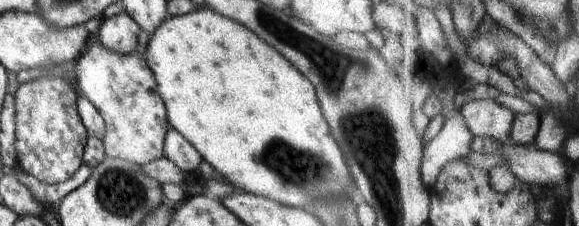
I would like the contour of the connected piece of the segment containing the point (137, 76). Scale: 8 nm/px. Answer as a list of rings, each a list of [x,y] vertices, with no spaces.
[[[100,42],[90,43],[73,62],[64,62],[60,67],[49,66],[48,72],[50,74],[62,73],[62,75],[70,77],[77,87],[80,87],[80,91],[82,91],[80,95],[88,99],[100,112],[106,125],[103,146],[108,158],[120,158],[134,165],[142,166],[165,155],[165,135],[171,125],[166,117],[164,101],[162,101],[160,93],[156,91],[156,79],[146,65],[143,50],[130,53],[130,55],[120,55],[120,53],[106,49],[104,45],[100,45]]]

